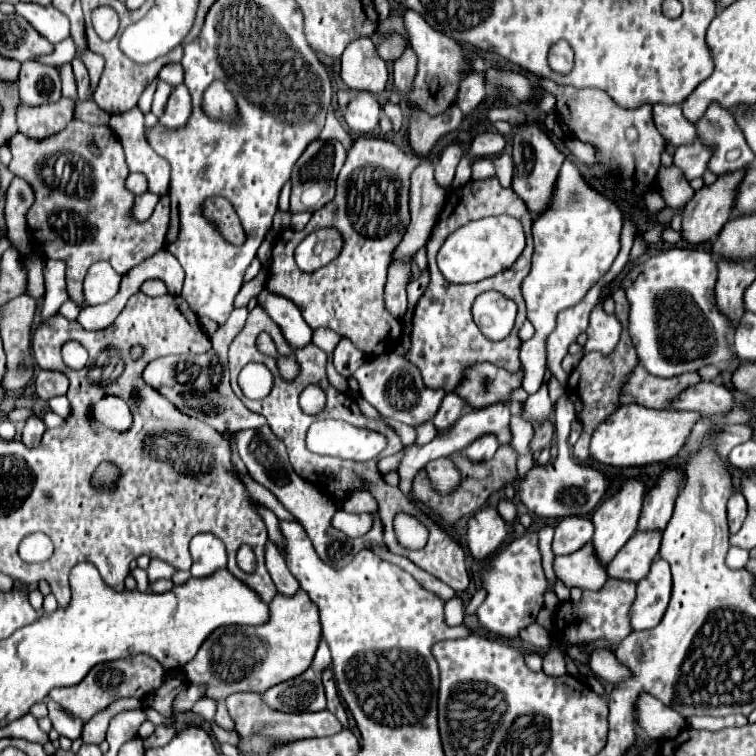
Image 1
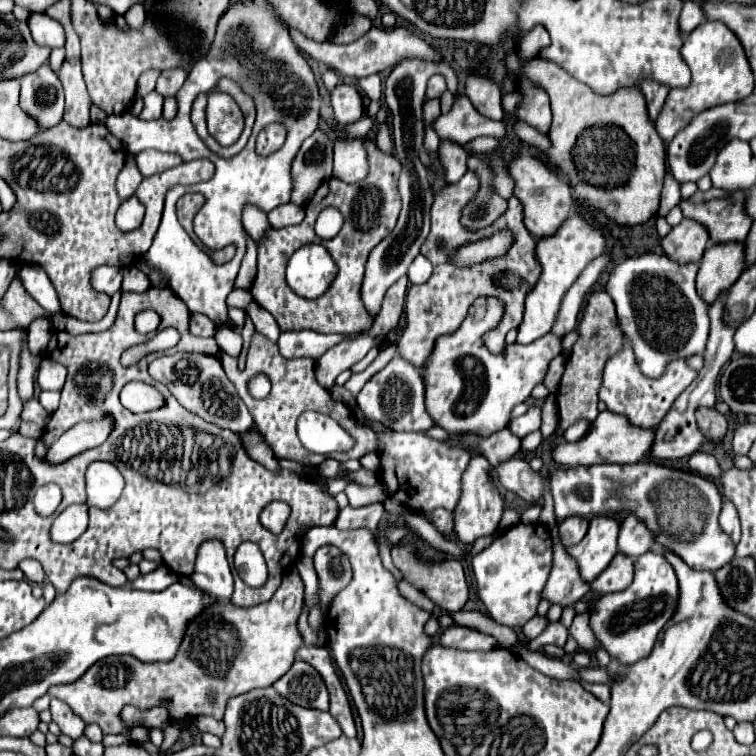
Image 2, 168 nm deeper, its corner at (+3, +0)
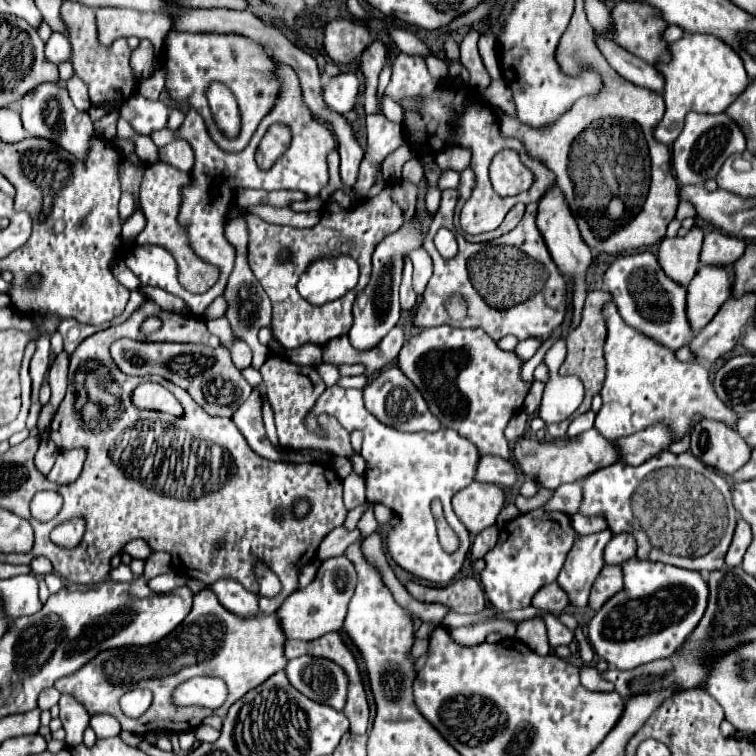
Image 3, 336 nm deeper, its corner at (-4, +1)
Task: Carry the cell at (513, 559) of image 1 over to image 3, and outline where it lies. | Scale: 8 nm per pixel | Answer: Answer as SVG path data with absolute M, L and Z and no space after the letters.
M535 509L509 521L501 533L497 545L485 553L485 569L479 573L483 591L491 605L499 613L525 609L531 605L533 595L547 583L553 583L565 563L565 557L577 539L567 513L547 513Z

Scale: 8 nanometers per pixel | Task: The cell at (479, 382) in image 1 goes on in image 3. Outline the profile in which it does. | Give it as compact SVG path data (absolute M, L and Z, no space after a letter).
M441 325L413 335L409 343L403 345L397 365L417 385L431 413L441 421L443 427L455 429L461 437L467 437L477 445L481 455L499 455L505 459L511 457L503 431L509 419L523 407L523 401L531 389L531 383L523 381L521 377L523 361L519 361L513 351L499 349L483 329L455 329L451 325Z

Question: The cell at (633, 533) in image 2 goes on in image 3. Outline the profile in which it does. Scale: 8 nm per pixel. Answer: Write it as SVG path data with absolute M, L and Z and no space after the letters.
M627 533L613 535L613 539L605 547L605 563L621 565L631 557L635 557L635 537L631 537Z

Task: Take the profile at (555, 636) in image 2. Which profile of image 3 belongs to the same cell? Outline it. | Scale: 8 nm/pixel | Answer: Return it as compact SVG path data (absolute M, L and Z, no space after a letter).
M545 613L543 621L547 627L547 637L549 637L551 649L555 649L557 645L569 645L573 641L573 631L567 629L561 621L557 621L557 617L553 613Z

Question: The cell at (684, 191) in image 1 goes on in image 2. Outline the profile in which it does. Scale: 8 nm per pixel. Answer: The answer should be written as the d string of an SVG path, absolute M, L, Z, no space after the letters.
M710 188L708 192L696 192L690 200L682 200L680 208L686 218L700 222L714 244L728 244L746 240L752 226L740 210L740 202L746 194L724 194L724 190Z

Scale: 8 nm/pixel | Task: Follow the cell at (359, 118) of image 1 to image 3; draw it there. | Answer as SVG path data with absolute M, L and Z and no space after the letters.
M341 73L327 81L323 87L323 97L329 109L345 115L355 109L359 97L359 79L353 73Z

